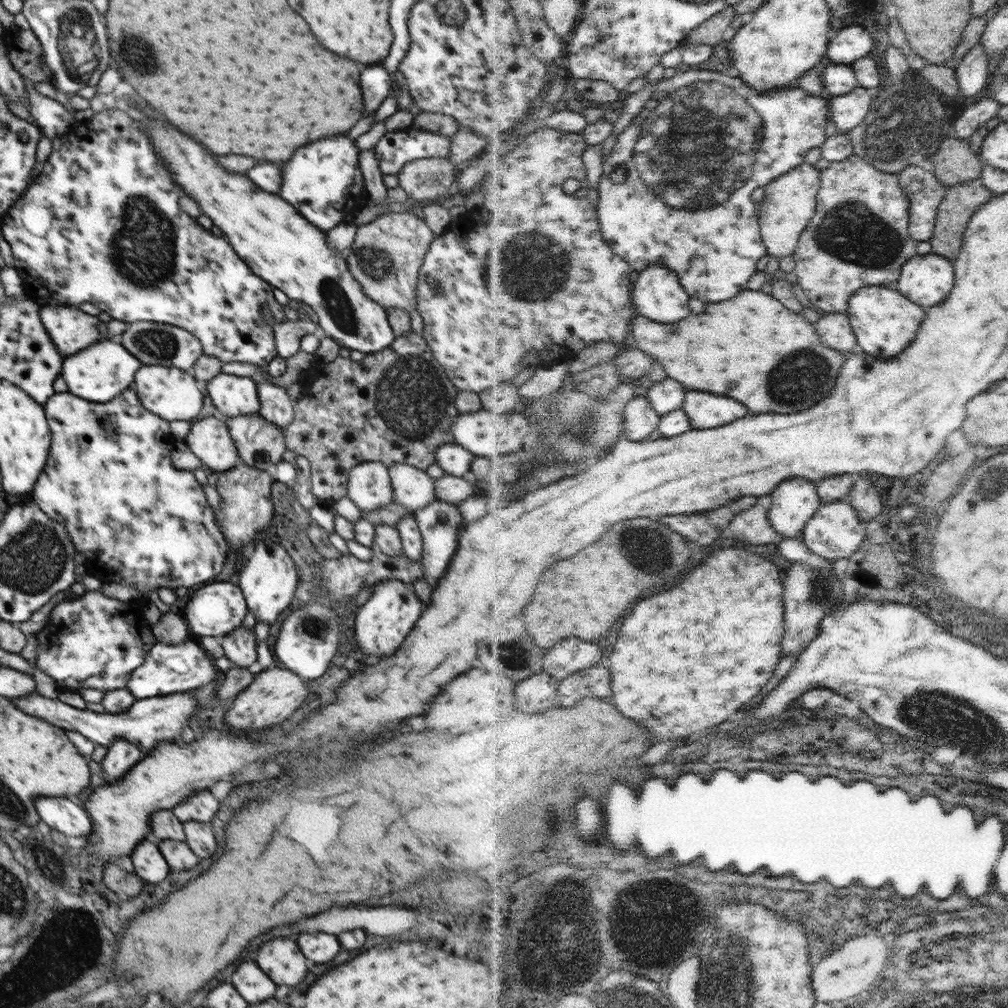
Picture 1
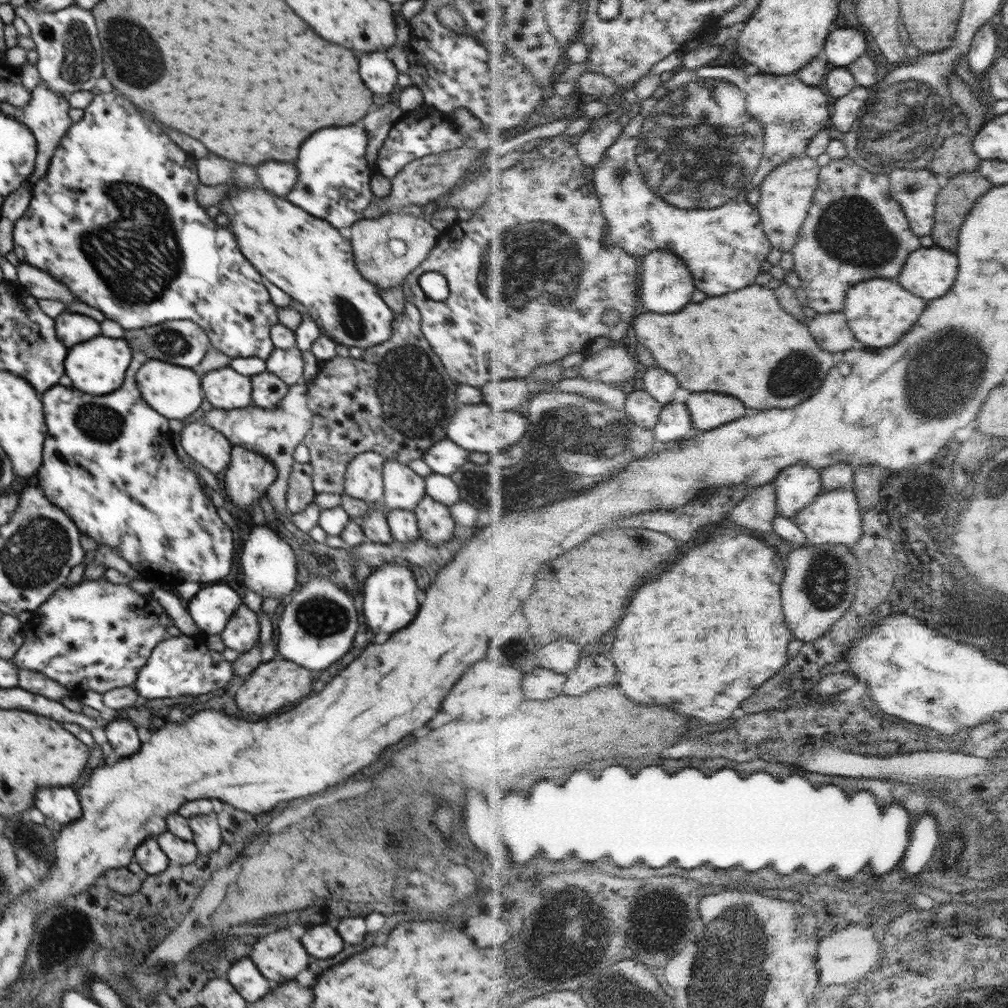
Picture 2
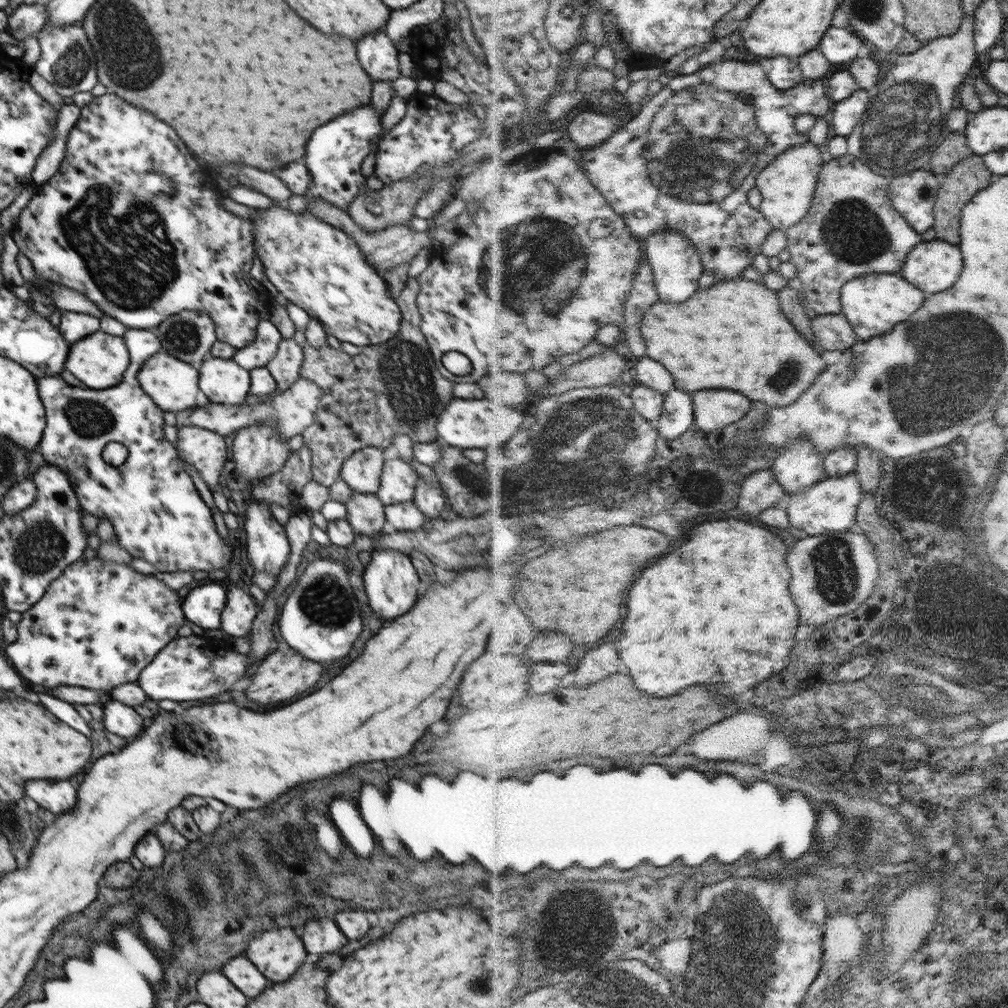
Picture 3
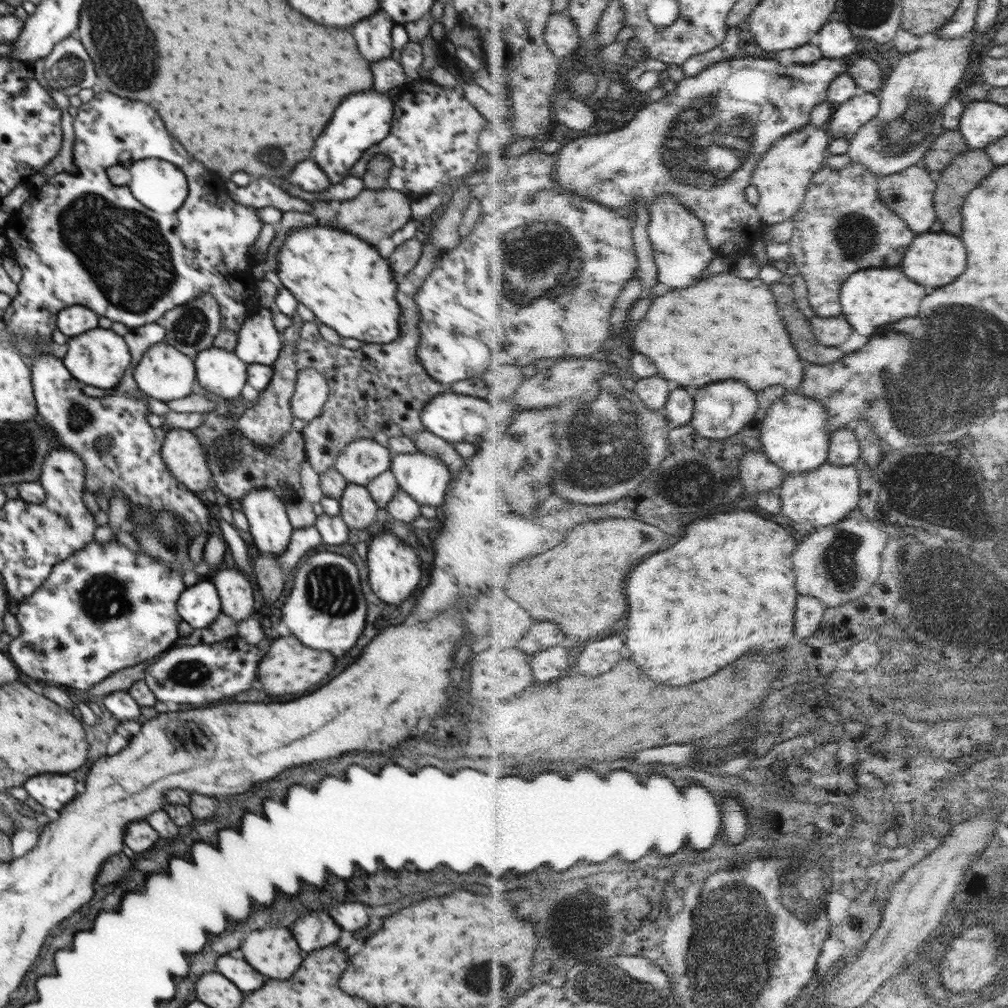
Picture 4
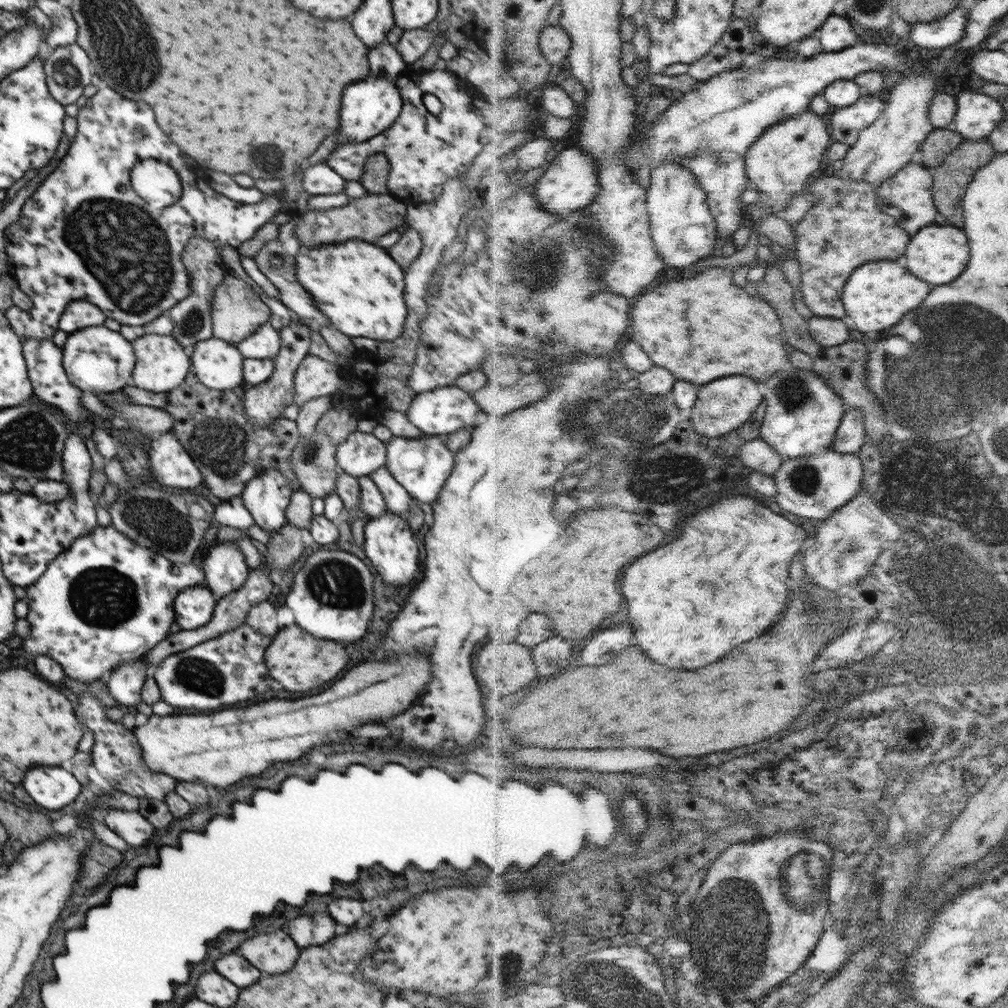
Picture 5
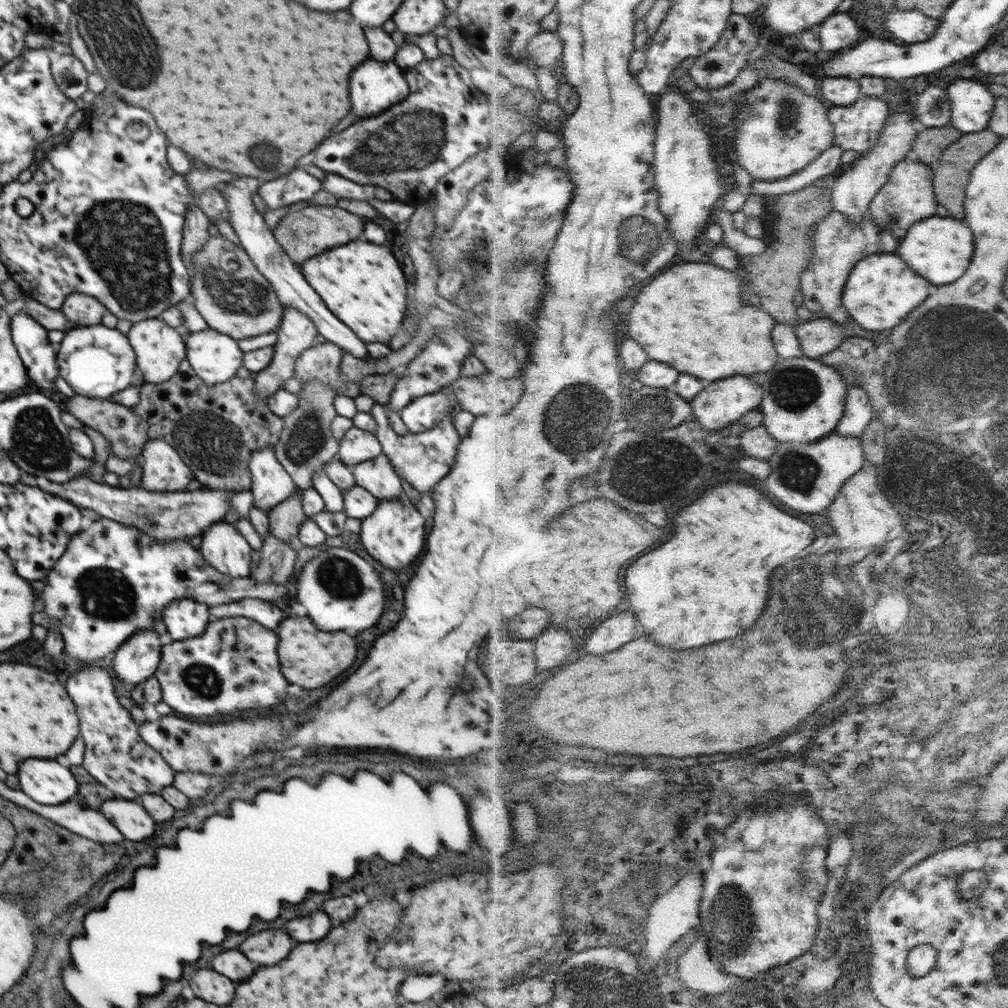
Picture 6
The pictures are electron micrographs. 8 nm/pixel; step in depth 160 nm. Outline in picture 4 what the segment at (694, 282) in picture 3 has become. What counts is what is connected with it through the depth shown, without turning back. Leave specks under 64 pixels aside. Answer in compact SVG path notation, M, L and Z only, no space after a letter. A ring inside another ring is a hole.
M667 192L651 206L649 233L659 266L659 279L672 288L690 288L706 275L708 266L717 257L709 239L705 222L690 210L675 192Z

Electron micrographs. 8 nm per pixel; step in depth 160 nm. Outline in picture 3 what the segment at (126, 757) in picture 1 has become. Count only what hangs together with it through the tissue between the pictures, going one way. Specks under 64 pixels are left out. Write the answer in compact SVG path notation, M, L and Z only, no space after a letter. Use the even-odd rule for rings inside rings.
M111 699L103 706L103 714L105 729L128 742L134 740L143 731L144 718L134 707Z

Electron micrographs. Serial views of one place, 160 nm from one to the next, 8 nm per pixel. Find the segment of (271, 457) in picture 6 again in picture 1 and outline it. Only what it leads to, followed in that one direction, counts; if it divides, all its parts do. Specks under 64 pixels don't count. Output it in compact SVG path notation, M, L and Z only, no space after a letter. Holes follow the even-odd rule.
M270 538L259 539L254 546L247 549L247 561L244 562L242 574L235 583L240 587L247 610L254 614L257 622L266 622L269 625L276 622L278 614L284 612L294 600L299 578L290 552L282 544L278 545Z

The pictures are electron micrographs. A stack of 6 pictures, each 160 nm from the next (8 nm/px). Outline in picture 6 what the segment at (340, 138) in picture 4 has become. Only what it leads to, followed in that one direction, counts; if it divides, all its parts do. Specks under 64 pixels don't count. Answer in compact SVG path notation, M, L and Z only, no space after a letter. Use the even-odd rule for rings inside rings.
M366 60L358 66L350 78L350 100L352 100L352 114L356 118L372 118L380 115L382 111L390 109L393 104L402 102L409 93L408 83L404 79L404 69L393 60L376 62Z

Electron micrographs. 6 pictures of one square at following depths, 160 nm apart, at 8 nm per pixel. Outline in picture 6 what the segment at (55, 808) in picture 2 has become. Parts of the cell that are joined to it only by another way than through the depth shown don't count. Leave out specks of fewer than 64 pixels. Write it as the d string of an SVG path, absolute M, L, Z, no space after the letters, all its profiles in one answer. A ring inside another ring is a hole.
M23 760L16 776L24 794L48 806L74 799L80 785L68 768L52 760Z

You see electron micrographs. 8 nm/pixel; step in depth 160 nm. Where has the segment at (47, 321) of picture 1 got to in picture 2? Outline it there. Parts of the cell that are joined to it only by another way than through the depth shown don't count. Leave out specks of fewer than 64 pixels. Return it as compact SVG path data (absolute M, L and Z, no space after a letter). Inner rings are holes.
M62 312L53 319L58 340L68 348L100 334L100 324L84 314Z

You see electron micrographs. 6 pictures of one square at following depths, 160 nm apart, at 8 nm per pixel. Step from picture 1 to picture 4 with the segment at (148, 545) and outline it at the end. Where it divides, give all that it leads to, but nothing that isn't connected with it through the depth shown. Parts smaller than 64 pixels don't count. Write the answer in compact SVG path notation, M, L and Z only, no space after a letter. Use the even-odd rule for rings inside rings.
M146 324L136 330L130 330L124 340L130 348L132 360L130 370L121 378L120 384L113 389L113 393L101 399L82 393L76 380L66 380L68 372L63 359L52 356L33 356L28 360L31 368L31 383L37 404L37 412L49 429L54 432L60 449L71 450L78 455L86 467L85 491L102 493L107 499L120 492L128 501L129 508L137 512L139 508L149 508L151 512L161 512L163 508L182 516L182 523L186 527L189 540L204 533L207 539L212 534L208 509L199 494L196 494L182 482L174 478L172 471L162 462L162 440L154 435L153 427L146 416L151 412L148 406L147 394L144 394L134 380L133 372L138 366L142 354L151 346L162 342L165 338L163 326ZM101 436L110 436L107 449L99 449L97 440Z

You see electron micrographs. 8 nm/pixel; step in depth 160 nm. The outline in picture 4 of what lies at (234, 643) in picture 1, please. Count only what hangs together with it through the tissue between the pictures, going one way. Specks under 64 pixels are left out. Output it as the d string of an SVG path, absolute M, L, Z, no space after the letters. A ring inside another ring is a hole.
M229 561L211 573L211 582L220 594L221 612L231 616L235 622L246 620L254 611L254 581L246 573L231 566Z

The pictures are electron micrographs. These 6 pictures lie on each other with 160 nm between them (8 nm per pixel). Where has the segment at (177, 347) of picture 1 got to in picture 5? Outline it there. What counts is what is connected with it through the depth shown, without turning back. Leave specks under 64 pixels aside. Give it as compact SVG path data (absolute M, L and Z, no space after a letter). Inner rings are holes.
M193 236L188 241L181 260L188 269L191 278L191 291L184 300L167 310L166 315L173 324L171 335L180 343L180 346L190 350L198 342L213 337L211 306L213 306L215 288L223 283L226 271L218 248L214 246L211 240L203 236Z

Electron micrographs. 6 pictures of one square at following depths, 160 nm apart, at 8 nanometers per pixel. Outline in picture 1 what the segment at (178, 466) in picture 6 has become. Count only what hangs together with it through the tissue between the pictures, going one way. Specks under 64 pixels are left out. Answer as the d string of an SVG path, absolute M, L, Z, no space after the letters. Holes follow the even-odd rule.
M213 416L194 421L184 442L208 470L223 473L240 461L226 421Z

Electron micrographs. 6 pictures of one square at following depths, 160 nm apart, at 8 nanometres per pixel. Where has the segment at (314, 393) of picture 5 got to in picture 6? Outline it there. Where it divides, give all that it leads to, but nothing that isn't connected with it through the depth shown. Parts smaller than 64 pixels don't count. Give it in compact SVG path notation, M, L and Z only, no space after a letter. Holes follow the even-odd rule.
M330 341L322 344L317 342L297 358L294 376L299 381L319 380L333 386L338 395L355 399L361 392L356 384L343 383L339 372L341 356L342 348L338 345Z

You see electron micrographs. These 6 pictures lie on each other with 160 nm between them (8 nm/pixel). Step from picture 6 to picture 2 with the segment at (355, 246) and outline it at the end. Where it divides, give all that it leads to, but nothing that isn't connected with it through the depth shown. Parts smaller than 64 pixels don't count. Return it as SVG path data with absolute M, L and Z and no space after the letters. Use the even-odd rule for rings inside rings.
M232 186L228 196L220 201L221 211L229 217L229 229L235 234L242 255L267 278L290 296L309 308L313 321L321 328L321 335L344 346L370 349L386 342L393 333L395 314L384 302L380 290L369 280L362 278L354 266L351 241L342 238L339 229L329 222L312 216L300 206L286 202L278 195L270 196L264 188L238 188Z

